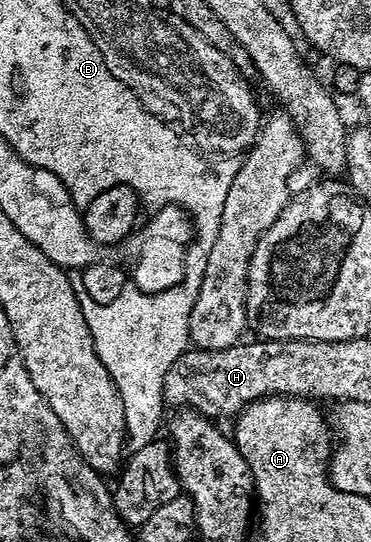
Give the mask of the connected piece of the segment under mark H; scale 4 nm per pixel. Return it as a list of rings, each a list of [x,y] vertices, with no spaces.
[[[269,339],[266,344],[238,342],[214,352],[186,350],[163,378],[162,401],[168,407],[192,410],[206,418],[233,418],[255,400],[270,394],[293,394],[296,388],[302,397],[317,402],[333,400],[329,392],[337,392],[337,388],[329,388],[333,384],[329,380],[329,356],[333,356],[329,341]]]

